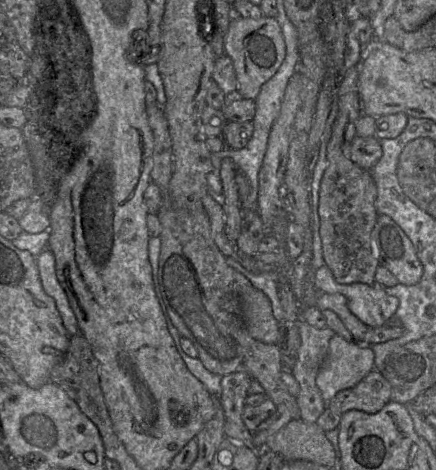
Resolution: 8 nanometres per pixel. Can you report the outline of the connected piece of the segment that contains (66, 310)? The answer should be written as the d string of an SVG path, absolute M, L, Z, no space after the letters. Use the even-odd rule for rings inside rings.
M46 248L36 257L36 263L43 290L55 301L56 308L68 334L70 336L81 334L76 316L71 309L67 295L57 279L56 261L53 252L49 248Z

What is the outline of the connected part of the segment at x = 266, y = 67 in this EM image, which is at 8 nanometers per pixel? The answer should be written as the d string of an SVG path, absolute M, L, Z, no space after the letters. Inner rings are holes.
M236 13L231 18L225 37L225 54L234 64L238 95L255 100L262 86L274 76L286 56L285 38L278 20L267 16L245 18Z

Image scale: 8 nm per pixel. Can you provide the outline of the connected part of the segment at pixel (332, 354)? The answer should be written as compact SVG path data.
M335 335L330 340L327 357L316 376L316 385L328 403L339 391L355 386L373 369L374 352L367 343L347 341Z

